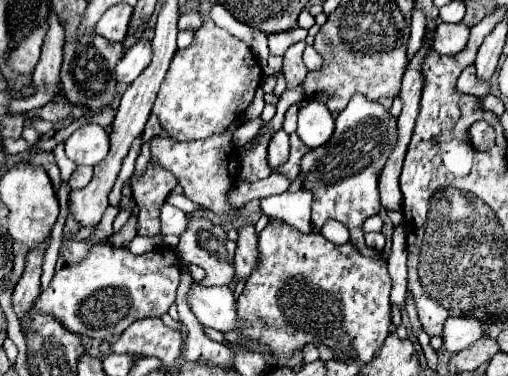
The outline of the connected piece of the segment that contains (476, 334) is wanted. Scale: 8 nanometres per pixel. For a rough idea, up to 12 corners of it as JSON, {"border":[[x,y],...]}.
{"border":[[448,318],[444,350],[458,354],[482,338],[474,318]]}

